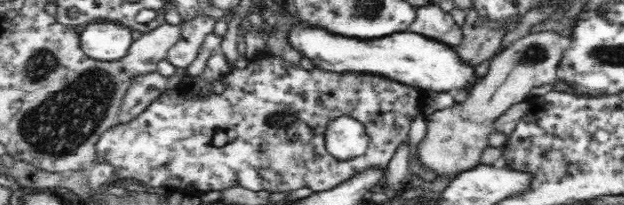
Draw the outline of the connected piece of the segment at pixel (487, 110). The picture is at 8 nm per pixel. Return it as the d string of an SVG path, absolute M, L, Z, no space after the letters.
M536 32L520 38L490 60L488 72L471 86L464 102L454 102L448 108L425 116L426 134L416 146L422 170L426 168L436 178L446 178L480 165L482 152L490 146L490 134L495 132L498 118L513 104L528 100L532 88L552 84L556 80L562 40L556 32Z

